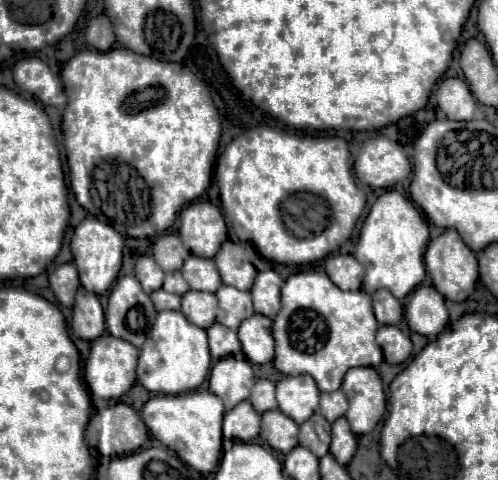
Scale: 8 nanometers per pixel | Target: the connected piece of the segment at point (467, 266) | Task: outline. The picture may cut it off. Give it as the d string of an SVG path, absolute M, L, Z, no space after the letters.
M445 230L439 238L429 242L429 248L425 252L425 268L431 274L433 286L447 300L453 300L453 302L467 300L467 296L473 292L479 278L477 258L474 252L463 244L459 232L455 230Z

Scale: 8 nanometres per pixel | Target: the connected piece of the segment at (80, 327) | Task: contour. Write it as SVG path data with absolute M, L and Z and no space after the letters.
M79 288L77 296L75 296L71 330L77 338L89 340L89 342L97 340L105 332L101 302L93 292L87 292L85 288Z

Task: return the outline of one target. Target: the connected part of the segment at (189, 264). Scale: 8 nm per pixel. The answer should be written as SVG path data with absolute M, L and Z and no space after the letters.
M191 254L183 268L183 278L191 286L191 290L205 290L205 292L215 292L221 286L221 276L215 268L215 262L211 258L201 258Z

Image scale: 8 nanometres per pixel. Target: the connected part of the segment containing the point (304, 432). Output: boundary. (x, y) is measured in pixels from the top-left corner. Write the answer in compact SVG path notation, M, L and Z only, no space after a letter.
M315 412L307 422L301 424L299 444L303 444L307 450L311 450L319 458L325 456L331 444L331 424L323 420L319 412Z

